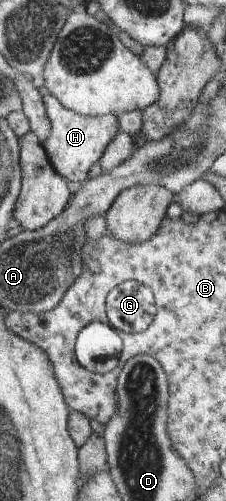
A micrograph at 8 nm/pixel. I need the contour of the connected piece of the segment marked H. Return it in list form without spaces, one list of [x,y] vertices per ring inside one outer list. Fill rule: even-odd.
[[[50,92],[44,96],[48,117],[52,122],[52,135],[43,142],[52,165],[67,180],[85,180],[91,166],[101,160],[111,141],[120,132],[120,120],[113,113],[102,117],[88,117],[65,108]]]

